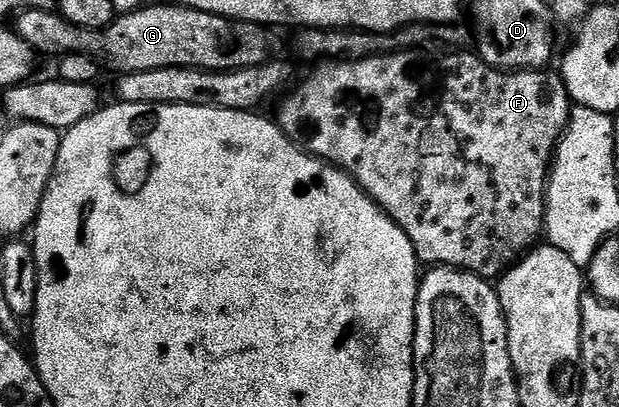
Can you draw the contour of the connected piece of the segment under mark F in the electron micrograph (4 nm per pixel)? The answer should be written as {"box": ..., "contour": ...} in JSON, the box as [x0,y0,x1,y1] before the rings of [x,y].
{"box":[275,50,571,281],"contour":[[[420,50],[397,51],[393,55],[376,55],[370,59],[318,62],[314,66],[317,68],[280,100],[281,108],[275,114],[275,122],[284,135],[292,139],[301,150],[324,159],[334,167],[340,167],[345,174],[350,175],[397,227],[407,233],[422,264],[456,267],[459,271],[469,271],[472,275],[493,281],[504,275],[526,252],[536,248],[542,238],[545,230],[545,189],[553,165],[553,155],[569,125],[571,100],[560,74],[553,72],[552,75],[552,70],[549,69],[503,71],[486,63],[480,54],[474,53],[449,55],[442,61],[441,68],[429,75],[429,63],[421,55],[424,54]]]}

